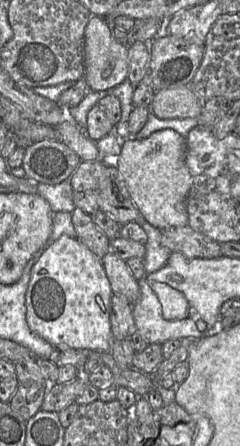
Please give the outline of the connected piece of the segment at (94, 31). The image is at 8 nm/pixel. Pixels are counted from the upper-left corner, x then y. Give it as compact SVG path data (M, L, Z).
M93 16L85 28L84 36L84 77L90 90L106 91L127 78L129 46L119 43L112 34L113 22Z

